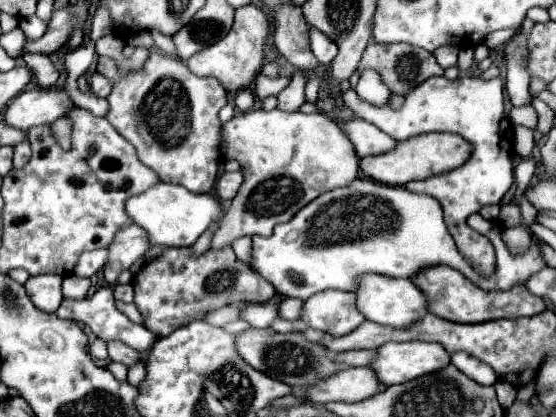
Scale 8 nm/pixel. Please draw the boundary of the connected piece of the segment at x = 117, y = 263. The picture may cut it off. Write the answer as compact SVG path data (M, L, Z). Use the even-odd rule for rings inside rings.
M131 224L115 234L113 244L107 250L109 250L109 258L103 268L103 274L107 284L115 284L117 276L149 250L149 244L145 240L145 232L141 232L141 228L135 228Z

